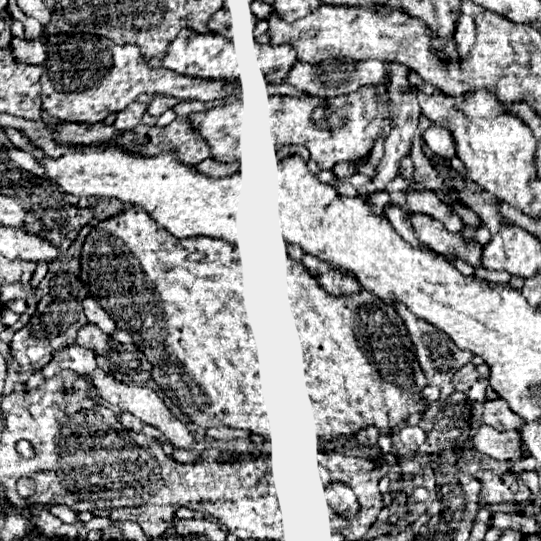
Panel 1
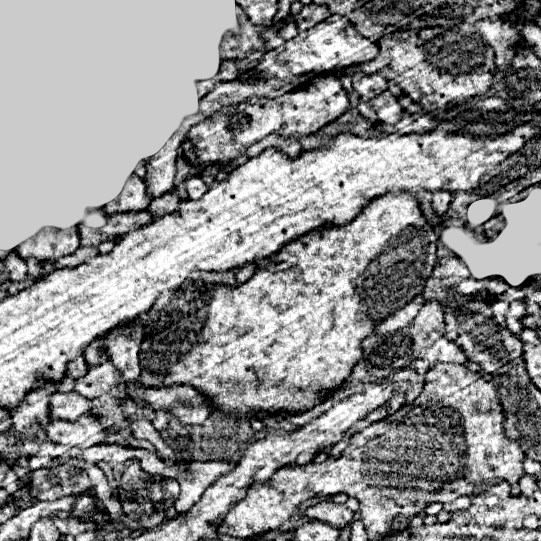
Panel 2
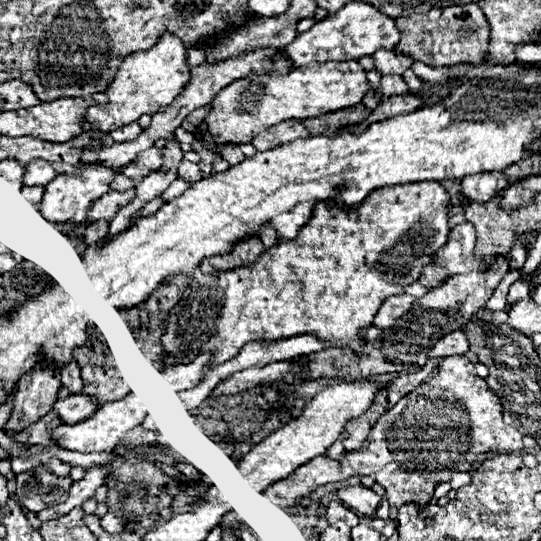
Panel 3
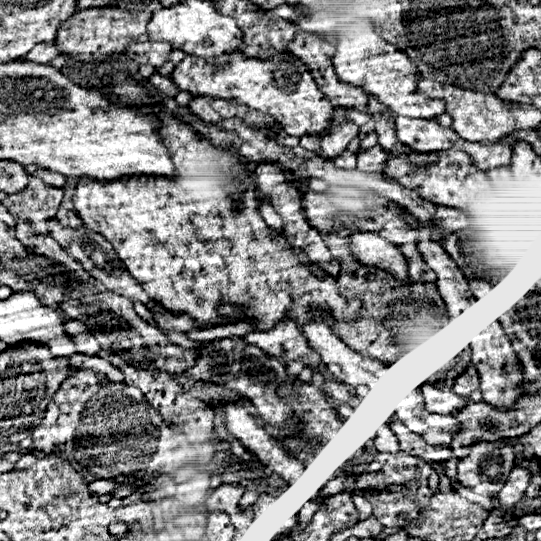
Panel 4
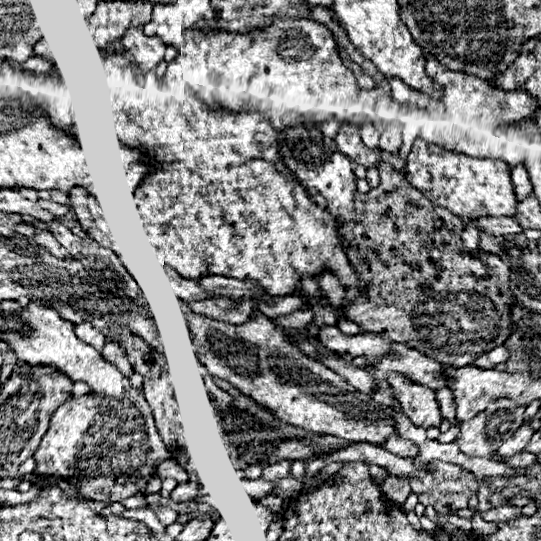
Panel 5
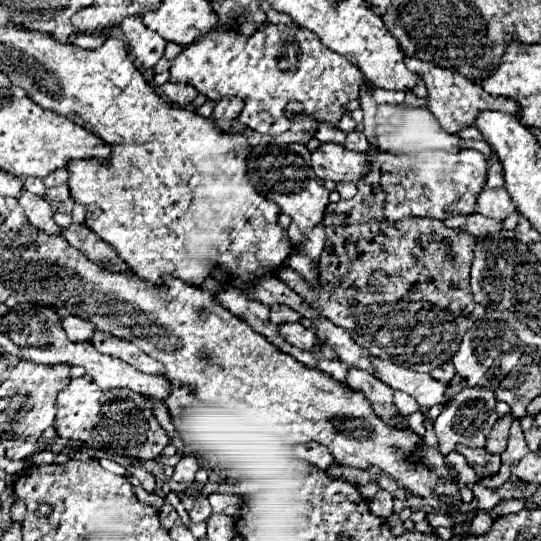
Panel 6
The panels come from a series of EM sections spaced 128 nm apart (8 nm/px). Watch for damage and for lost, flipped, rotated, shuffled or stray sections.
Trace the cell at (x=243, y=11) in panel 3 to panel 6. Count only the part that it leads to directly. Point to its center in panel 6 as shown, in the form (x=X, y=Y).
(x=465, y=28)

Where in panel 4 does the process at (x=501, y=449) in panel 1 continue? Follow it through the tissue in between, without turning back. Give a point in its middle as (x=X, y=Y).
(x=351, y=369)

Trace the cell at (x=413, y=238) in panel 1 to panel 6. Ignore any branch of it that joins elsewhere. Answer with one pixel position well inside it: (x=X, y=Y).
(x=327, y=133)

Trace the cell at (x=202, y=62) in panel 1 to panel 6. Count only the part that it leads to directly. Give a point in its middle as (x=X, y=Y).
(x=186, y=16)

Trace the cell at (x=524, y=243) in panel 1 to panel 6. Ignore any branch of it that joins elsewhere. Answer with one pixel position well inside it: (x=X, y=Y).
(x=431, y=184)

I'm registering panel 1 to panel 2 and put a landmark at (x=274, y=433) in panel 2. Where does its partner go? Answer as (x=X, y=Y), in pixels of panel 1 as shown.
(x=242, y=436)

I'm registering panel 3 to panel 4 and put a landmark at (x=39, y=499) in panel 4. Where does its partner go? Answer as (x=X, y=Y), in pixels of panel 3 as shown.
(x=505, y=484)

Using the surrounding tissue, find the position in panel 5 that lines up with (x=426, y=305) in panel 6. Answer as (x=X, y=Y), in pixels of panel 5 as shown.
(x=463, y=296)

